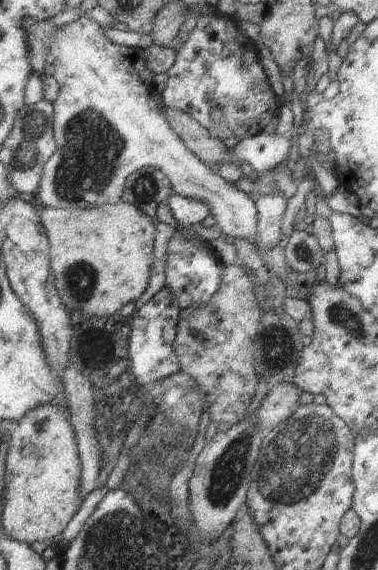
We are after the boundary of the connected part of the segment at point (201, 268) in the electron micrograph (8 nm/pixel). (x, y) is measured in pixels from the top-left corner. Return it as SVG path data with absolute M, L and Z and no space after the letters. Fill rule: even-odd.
M177 228L174 237L170 239L165 268L165 285L173 291L182 310L210 301L222 286L226 268L212 247L203 247L197 241L185 241L183 232L183 229Z

